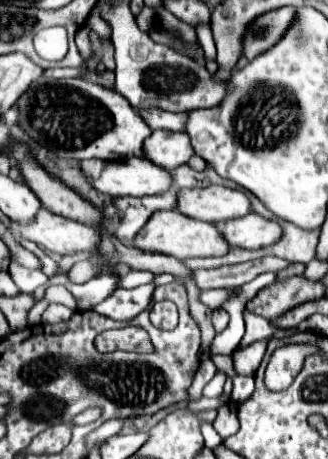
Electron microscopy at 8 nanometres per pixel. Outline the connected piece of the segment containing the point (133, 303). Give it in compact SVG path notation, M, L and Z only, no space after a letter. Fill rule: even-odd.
M153 283L135 289L117 289L113 295L109 295L101 305L93 307L91 311L105 315L109 319L131 321L135 315L139 315L143 309L149 307L153 289L155 289Z

